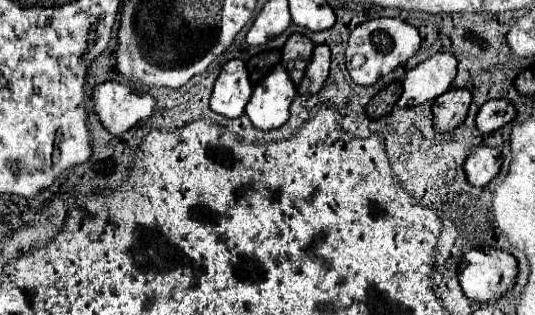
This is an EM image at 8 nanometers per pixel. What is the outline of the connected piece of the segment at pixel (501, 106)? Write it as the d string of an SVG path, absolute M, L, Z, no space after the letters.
M504 99L488 101L480 107L480 113L476 117L476 127L484 135L488 135L492 131L498 131L506 123L510 123L514 117L516 117L516 109L510 101L504 101Z

